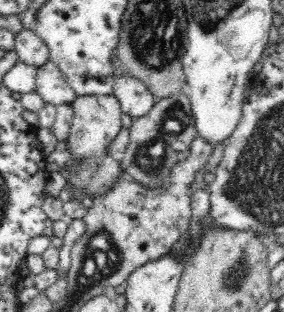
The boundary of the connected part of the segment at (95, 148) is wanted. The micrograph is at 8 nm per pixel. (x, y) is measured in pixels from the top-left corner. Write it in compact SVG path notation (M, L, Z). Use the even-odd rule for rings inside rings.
M113 93L101 96L76 96L71 106L74 117L71 121L67 145L71 148L73 157L66 166L69 166L69 170L71 170L71 175L67 181L73 200L63 204L65 219L68 222L73 219L82 219L86 209L90 206L90 199L97 192L100 194L106 190L122 172L119 164L106 154L106 147L121 129L123 111L119 100ZM82 186L88 187L88 191L90 191L90 196L85 200L84 206L77 204L75 200L77 192Z

